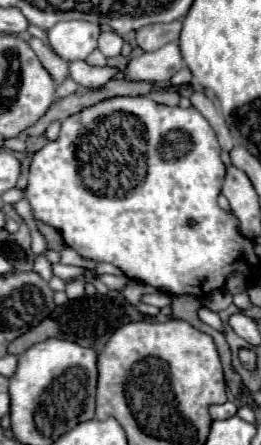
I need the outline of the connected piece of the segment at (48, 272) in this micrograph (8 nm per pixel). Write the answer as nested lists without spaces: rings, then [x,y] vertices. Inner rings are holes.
[[[40,254],[38,258],[36,258],[36,262],[34,262],[34,272],[38,272],[44,280],[50,280],[54,274],[52,274],[52,264]]]

